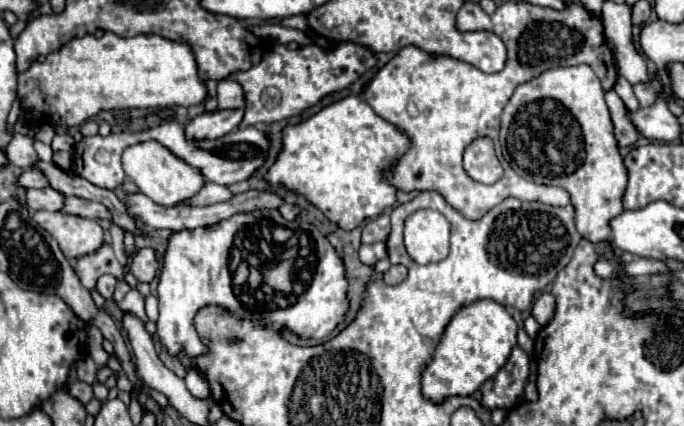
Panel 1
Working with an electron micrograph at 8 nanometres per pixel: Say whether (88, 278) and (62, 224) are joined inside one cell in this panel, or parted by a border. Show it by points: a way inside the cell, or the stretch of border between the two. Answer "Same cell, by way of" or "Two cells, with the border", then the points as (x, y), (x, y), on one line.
Two cells, with the border (73, 262), (79, 259), (79, 257), (83, 257), (83, 255), (89, 255), (89, 253), (98, 251), (108, 241)

